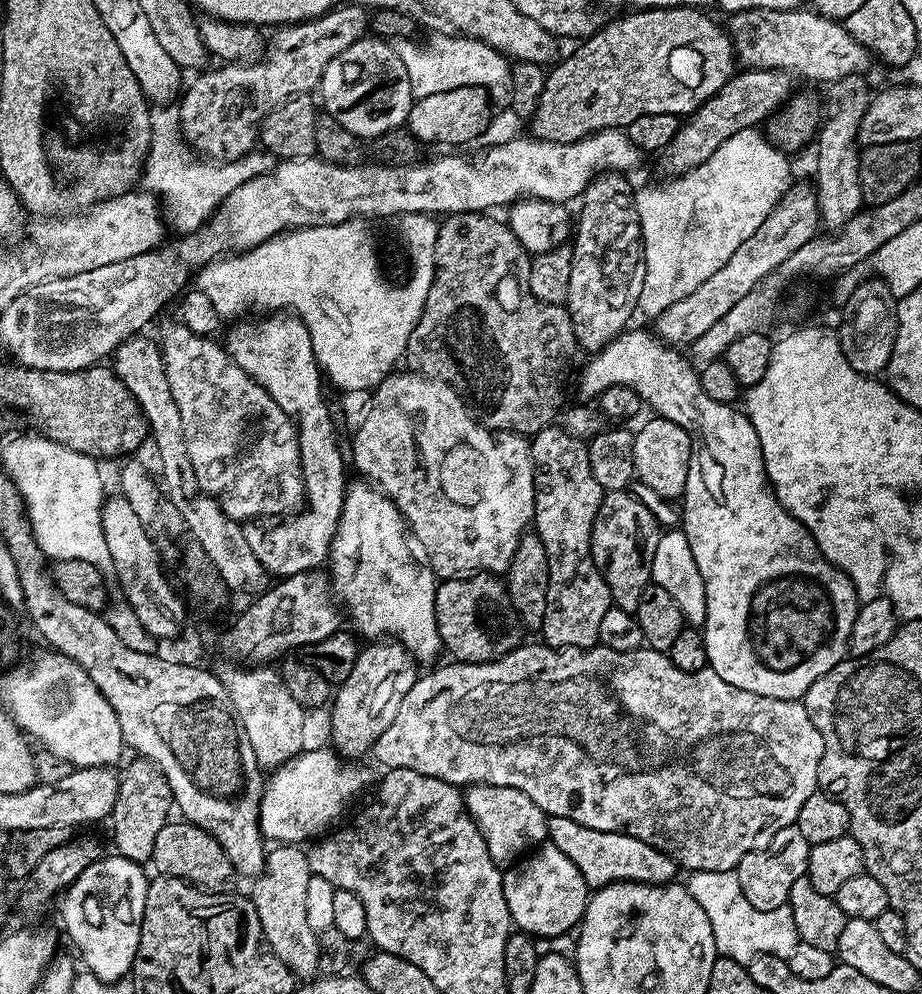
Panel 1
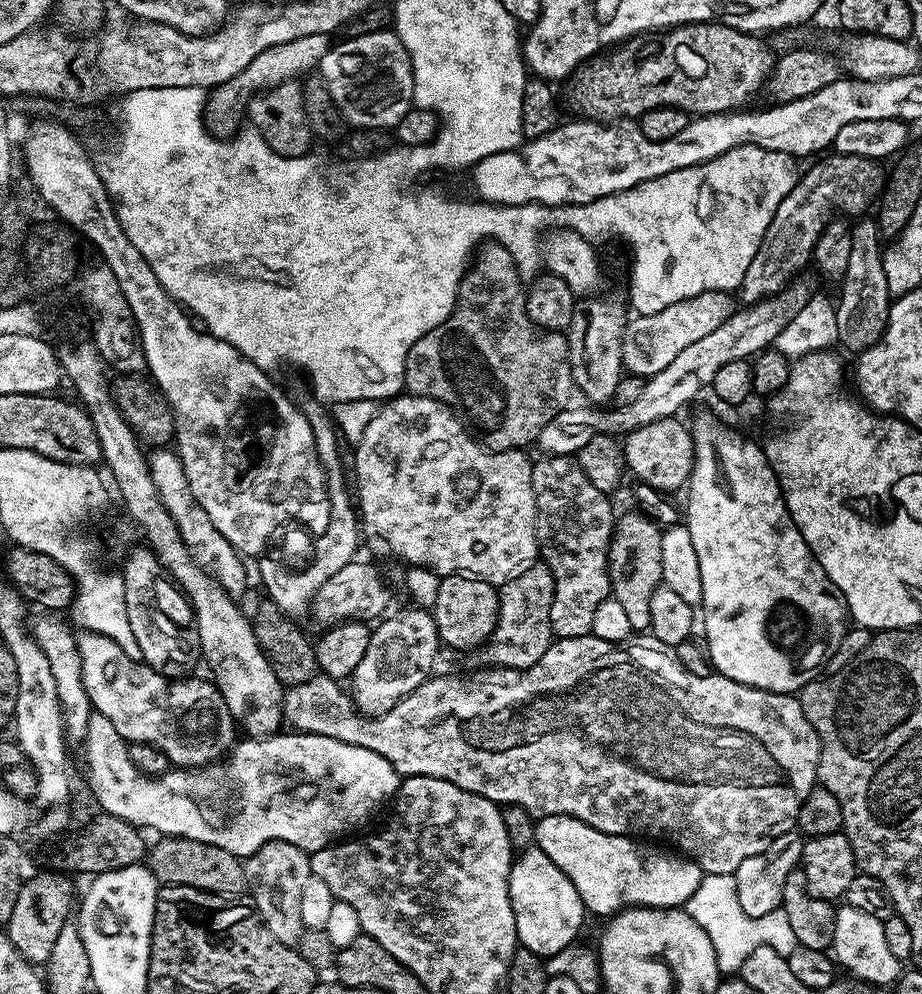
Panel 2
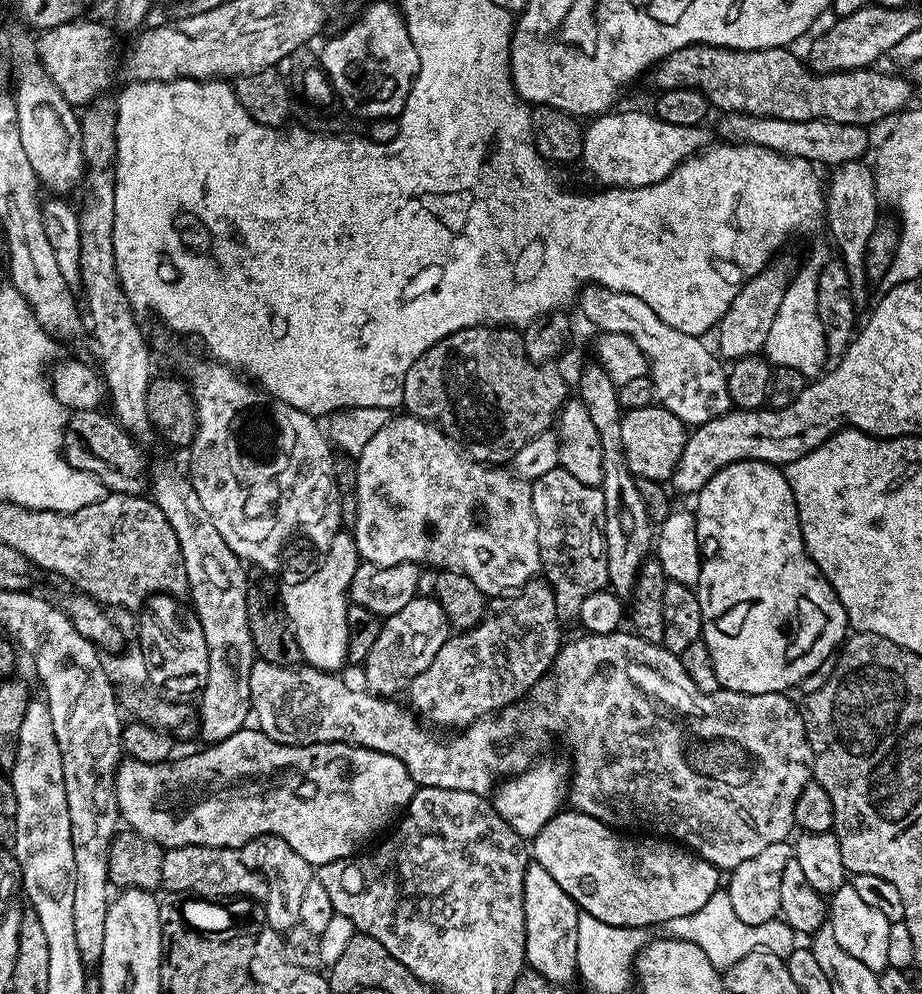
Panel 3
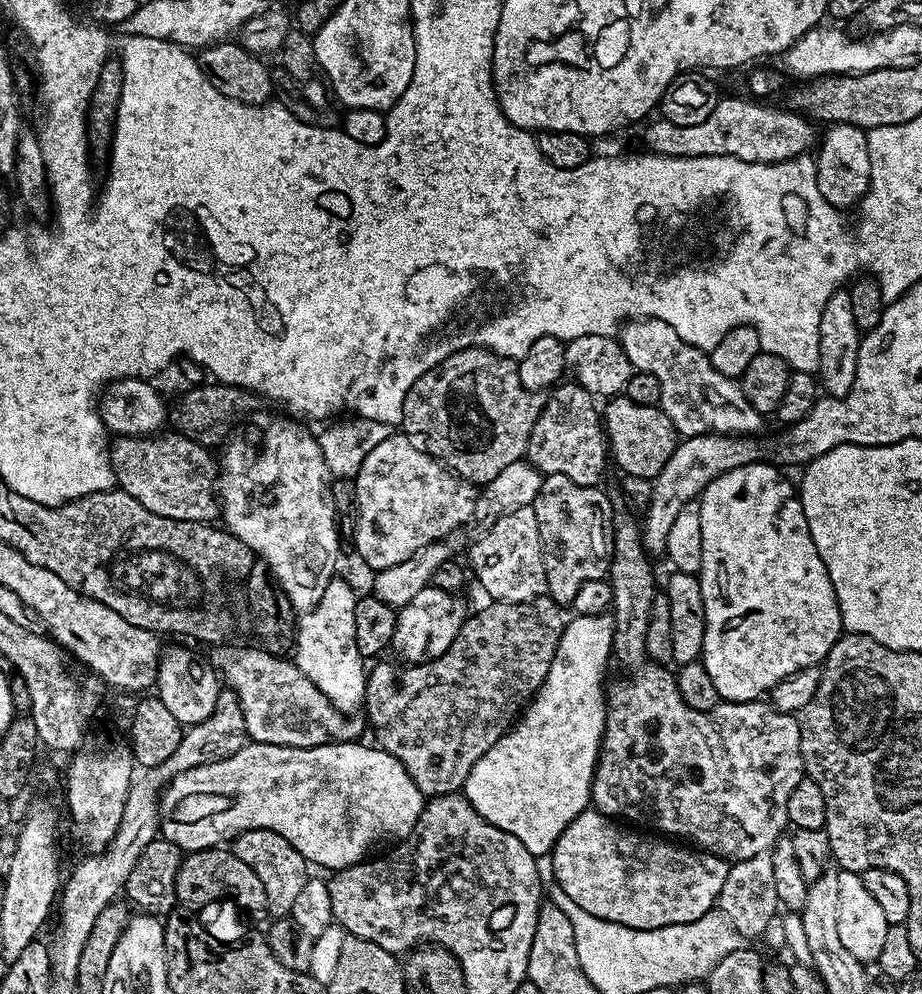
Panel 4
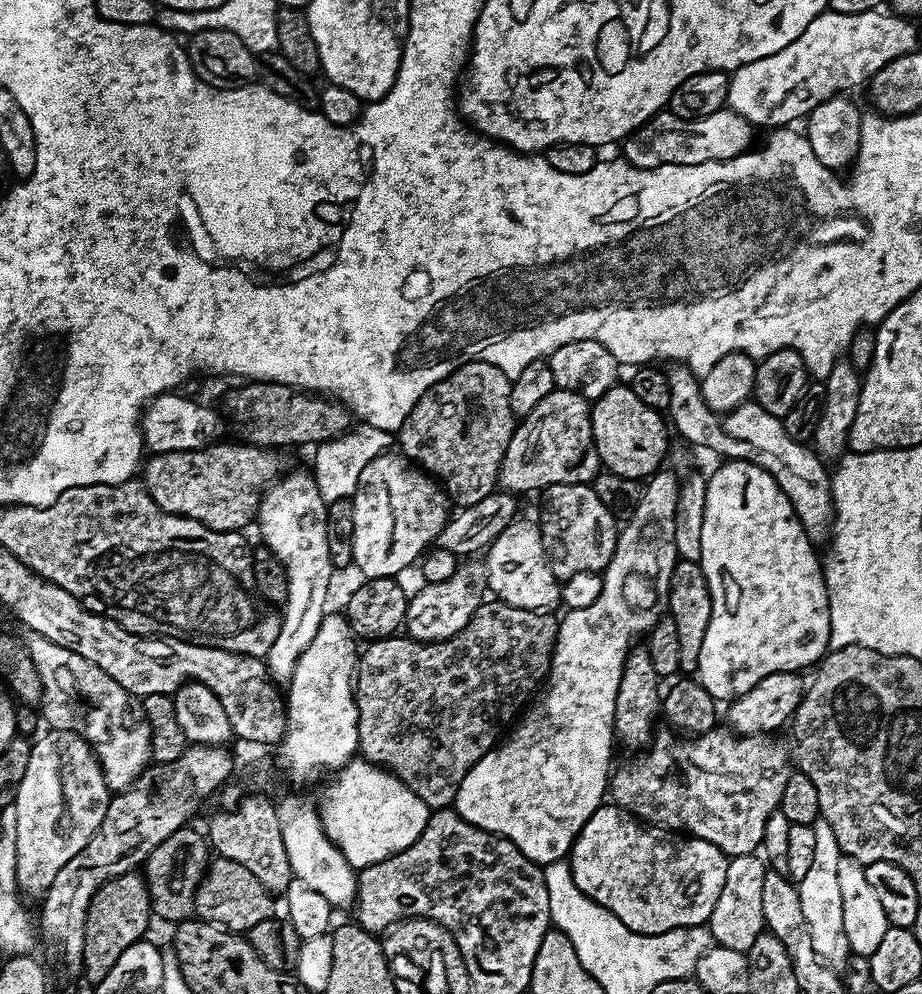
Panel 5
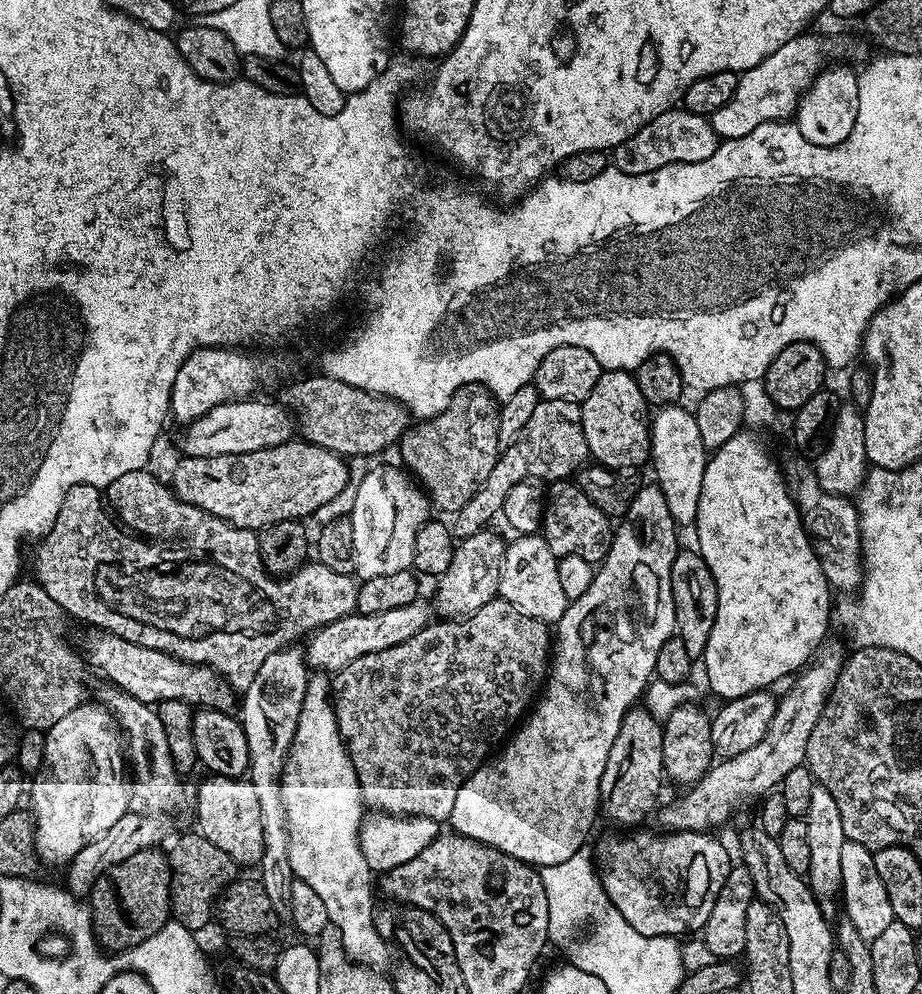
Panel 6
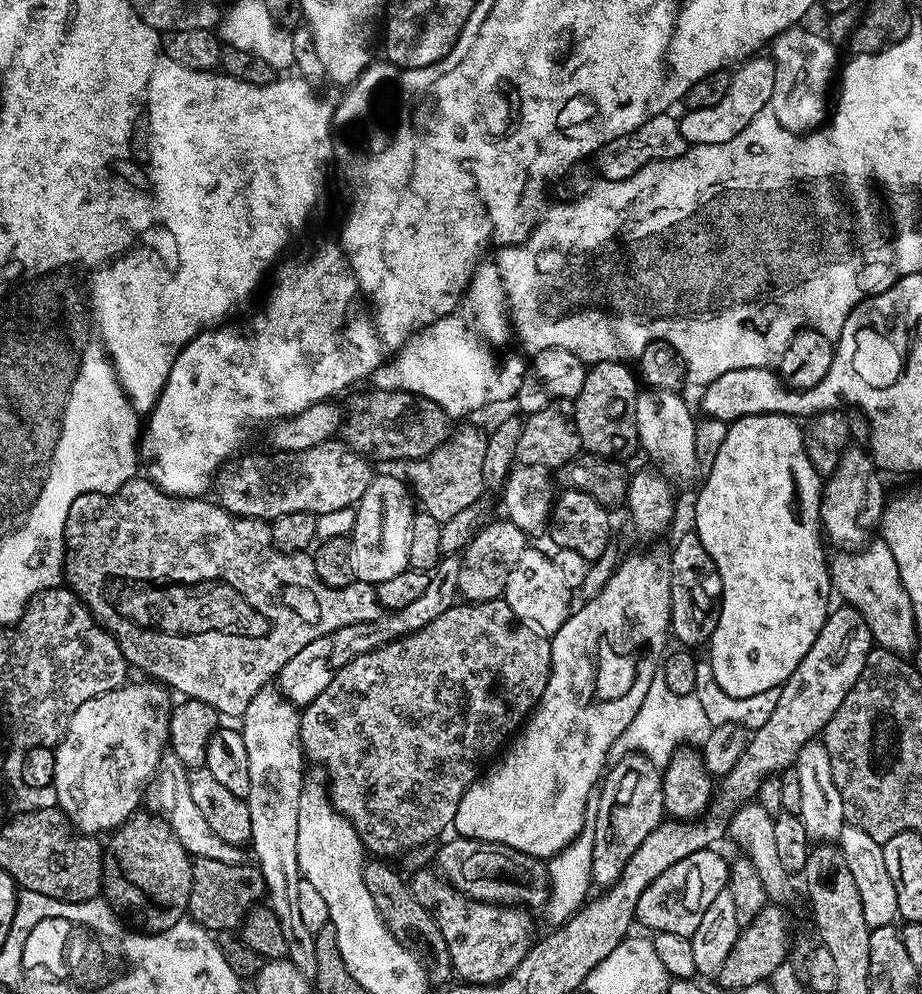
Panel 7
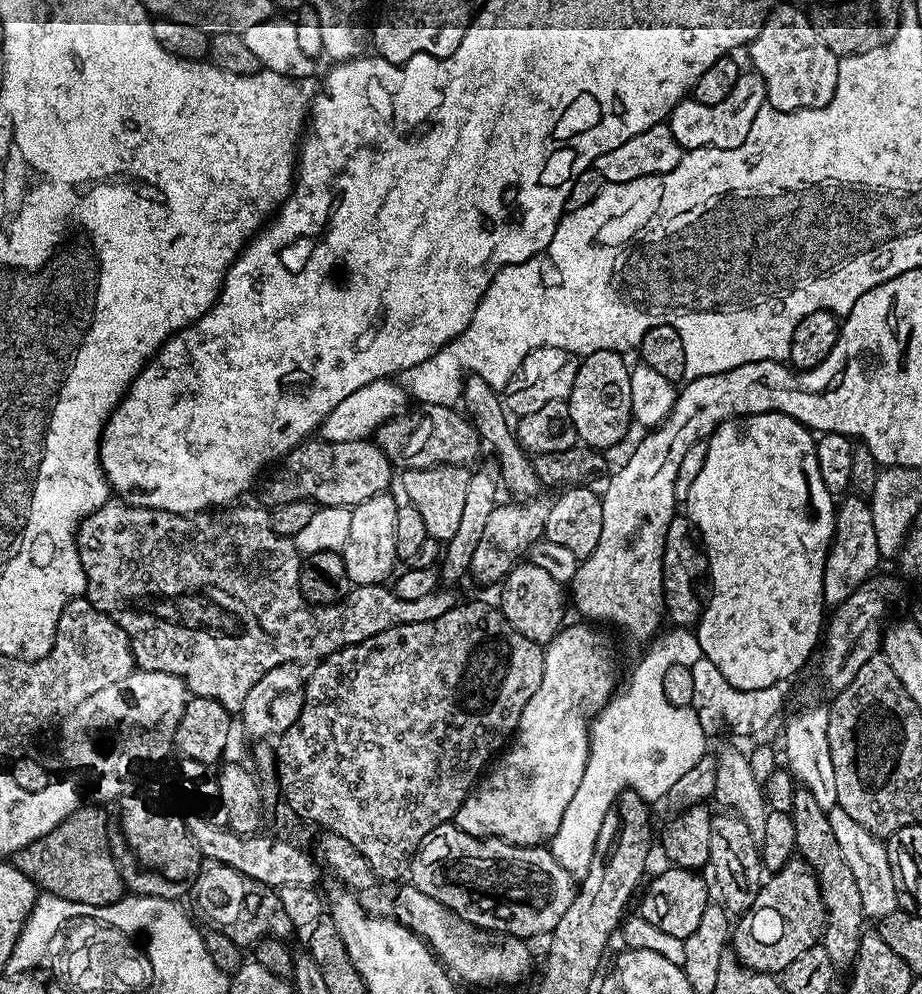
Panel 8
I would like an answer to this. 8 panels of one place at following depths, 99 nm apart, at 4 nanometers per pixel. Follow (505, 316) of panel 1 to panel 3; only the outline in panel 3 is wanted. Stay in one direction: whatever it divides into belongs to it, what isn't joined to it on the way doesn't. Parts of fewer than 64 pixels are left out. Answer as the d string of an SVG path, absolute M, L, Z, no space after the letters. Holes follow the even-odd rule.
M512 326L463 328L442 338L410 370L404 379L403 411L441 428L479 464L504 466L536 436L553 427L554 417L565 407L568 384L555 363L536 364L526 354L521 333Z

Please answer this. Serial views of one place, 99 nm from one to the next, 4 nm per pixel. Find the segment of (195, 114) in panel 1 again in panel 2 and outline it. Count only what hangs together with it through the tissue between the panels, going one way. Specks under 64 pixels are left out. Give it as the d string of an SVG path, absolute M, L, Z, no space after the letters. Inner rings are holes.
M309 34L292 42L278 43L258 54L240 74L236 74L234 78L230 78L228 82L209 93L205 103L205 125L209 131L221 138L233 135L239 129L240 120L243 121L247 103L256 93L313 71L319 65L321 58L327 54L331 44L329 36Z

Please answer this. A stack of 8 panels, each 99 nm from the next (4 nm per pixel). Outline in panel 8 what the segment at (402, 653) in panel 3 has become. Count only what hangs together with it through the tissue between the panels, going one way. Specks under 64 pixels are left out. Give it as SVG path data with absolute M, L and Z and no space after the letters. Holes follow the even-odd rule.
M537 498L527 503L507 503L497 503L490 514L490 522L486 522L486 530L482 530L482 538L478 538L478 550L474 550L470 576L480 584L499 585L528 549L543 537L548 517L547 499Z

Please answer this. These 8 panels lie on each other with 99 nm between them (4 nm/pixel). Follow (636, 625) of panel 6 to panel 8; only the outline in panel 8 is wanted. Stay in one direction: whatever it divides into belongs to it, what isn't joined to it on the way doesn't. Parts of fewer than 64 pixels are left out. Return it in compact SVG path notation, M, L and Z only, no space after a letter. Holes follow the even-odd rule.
M579 623L561 627L560 633L544 648L542 683L538 685L534 698L526 702L526 710L522 710L522 718L510 743L456 811L454 823L466 834L535 848L547 845L555 837L558 826L562 826L562 816L577 793L586 770L588 730L598 713L618 691L616 660L612 657L611 642L599 632L599 627Z

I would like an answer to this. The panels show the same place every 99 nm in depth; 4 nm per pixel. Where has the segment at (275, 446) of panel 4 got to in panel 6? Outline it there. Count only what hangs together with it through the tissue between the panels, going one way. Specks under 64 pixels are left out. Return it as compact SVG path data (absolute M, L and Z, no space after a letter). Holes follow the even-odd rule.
M296 646L280 649L279 652L270 654L262 666L258 666L258 674L250 682L248 688L243 689L244 716L242 723L246 742L248 743L248 763L250 765L250 779L258 794L258 806L262 806L262 830L264 831L264 853L258 865L258 879L263 884L266 894L270 897L270 906L274 906L277 917L288 918L292 915L292 899L290 886L293 882L290 854L288 853L288 827L284 817L284 807L280 797L280 775L284 773L284 759L294 738L294 730L298 730L298 718L302 714L302 702L306 698L306 690L310 679L310 669L305 663L305 653Z

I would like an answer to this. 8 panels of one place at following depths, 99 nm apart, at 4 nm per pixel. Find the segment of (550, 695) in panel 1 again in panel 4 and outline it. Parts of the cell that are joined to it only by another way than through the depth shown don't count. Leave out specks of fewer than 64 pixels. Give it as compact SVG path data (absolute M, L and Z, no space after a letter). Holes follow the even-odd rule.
M263 646L228 647L213 647L210 663L238 698L242 718L246 718L246 730L255 743L313 748L333 742L356 742L363 737L360 735L366 732L365 721L361 717L360 721L359 715L345 714L335 708L330 698L326 698L291 659L269 652ZM651 662L635 669L629 680L616 680L607 685L606 707L608 713L604 719L604 737L600 743L600 757L596 760L596 773L592 779L591 807L604 816L623 818L636 826L649 824L649 829L663 834L668 838L679 838L684 842L691 842L697 849L713 852L715 856L735 862L754 858L754 854L762 854L774 848L776 840L785 835L789 827L786 814L786 802L790 802L790 794L800 780L805 779L804 759L800 749L800 722L793 713L779 712L771 703L763 699L747 700L746 702L719 702L708 712L699 712L686 704L676 685L676 677L668 673L667 667Z

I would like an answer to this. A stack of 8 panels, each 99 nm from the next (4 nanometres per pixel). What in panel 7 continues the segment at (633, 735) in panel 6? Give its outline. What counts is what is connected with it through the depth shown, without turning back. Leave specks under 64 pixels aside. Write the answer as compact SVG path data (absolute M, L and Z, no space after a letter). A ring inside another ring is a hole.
M624 754L624 757L616 765L614 764L605 771L602 783L599 785L598 795L594 800L596 825L591 825L590 828L592 834L592 883L601 889L608 888L614 883L618 874L622 874L626 862L630 862L634 850L638 850L638 846L642 846L646 834L650 834L650 830L659 826L666 816L663 804L663 782L657 765L651 764L642 754Z

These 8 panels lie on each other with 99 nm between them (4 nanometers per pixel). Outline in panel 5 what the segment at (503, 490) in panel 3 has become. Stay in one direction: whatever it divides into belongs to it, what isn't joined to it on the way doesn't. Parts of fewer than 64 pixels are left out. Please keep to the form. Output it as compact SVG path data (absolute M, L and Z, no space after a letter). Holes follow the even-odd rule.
M396 450L383 452L362 470L351 502L354 518L350 560L368 578L396 578L403 568L412 563L413 567L450 519L448 493L419 464ZM523 518L502 529L486 549L488 570L488 592L497 601L518 606L526 610L552 610L561 603L561 581L548 565L549 558L544 550L544 533L535 523Z

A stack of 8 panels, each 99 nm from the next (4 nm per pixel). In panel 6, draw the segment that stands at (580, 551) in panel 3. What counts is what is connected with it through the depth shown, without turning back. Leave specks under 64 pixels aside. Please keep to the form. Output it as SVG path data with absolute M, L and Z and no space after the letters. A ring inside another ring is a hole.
M571 479L553 480L546 488L542 535L550 546L550 550L559 558L561 556L577 556L586 558L594 566L604 559L608 548L612 545L614 531L613 521Z

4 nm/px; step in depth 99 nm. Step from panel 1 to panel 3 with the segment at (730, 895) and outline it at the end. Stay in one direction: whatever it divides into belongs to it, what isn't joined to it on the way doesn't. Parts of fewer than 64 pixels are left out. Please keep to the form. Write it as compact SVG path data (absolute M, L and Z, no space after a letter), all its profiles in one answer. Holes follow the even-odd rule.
M717 890L710 898L710 902L702 906L702 910L694 914L686 914L686 918L671 920L666 925L666 932L671 939L697 944L706 954L706 958L710 958L712 965L721 970L734 966L734 962L746 958L746 954L761 950L787 958L798 944L797 934L783 919L777 918L758 926L750 926L742 922L742 918L734 914L734 906L730 906L730 898L724 890Z

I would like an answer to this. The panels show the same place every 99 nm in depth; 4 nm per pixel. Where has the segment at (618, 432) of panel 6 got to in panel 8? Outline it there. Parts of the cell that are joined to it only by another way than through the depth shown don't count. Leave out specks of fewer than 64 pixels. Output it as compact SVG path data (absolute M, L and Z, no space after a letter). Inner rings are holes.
M598 350L594 354L585 356L580 360L578 374L574 374L574 386L570 390L567 401L568 405L570 406L570 418L574 418L574 430L576 431L576 439L581 445L597 450L609 450L608 448L614 447L615 444L618 443L619 440L627 434L628 427L633 427L634 421L632 418L632 407L630 406L630 364L627 364L624 359L625 357L621 355L621 353L615 352L614 350Z

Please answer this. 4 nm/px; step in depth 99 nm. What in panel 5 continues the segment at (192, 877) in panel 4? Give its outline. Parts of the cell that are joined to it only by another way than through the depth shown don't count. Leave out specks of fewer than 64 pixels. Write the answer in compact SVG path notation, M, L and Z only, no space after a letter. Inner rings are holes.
M216 856L204 872L202 882L196 891L195 915L202 920L208 920L212 924L219 924L222 928L237 934L246 934L258 922L266 922L273 919L272 912L273 893L269 892L246 866L238 866L230 858Z

